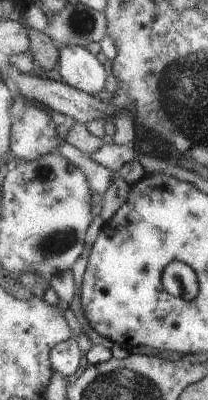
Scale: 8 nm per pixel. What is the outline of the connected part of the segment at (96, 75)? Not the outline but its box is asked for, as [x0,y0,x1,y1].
[58,46,108,94]

